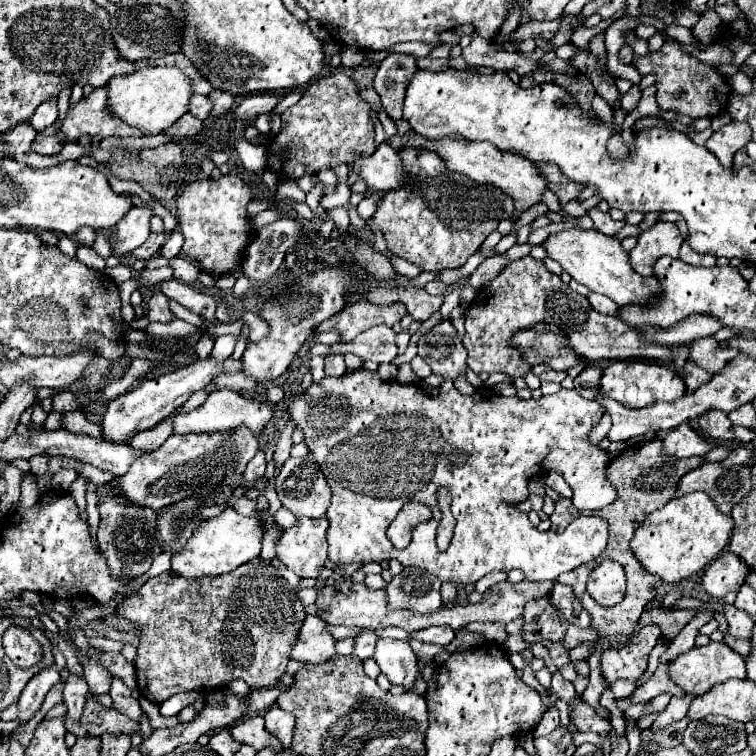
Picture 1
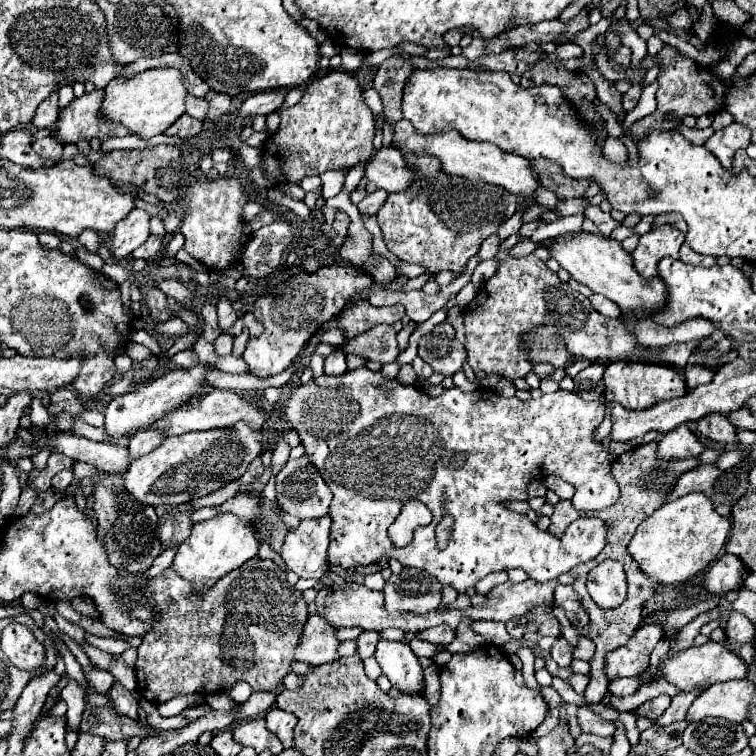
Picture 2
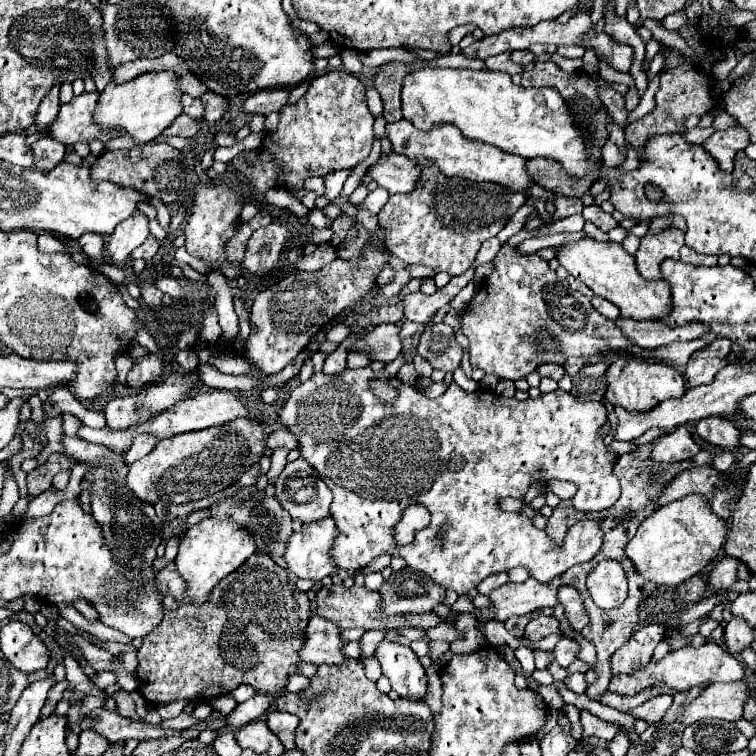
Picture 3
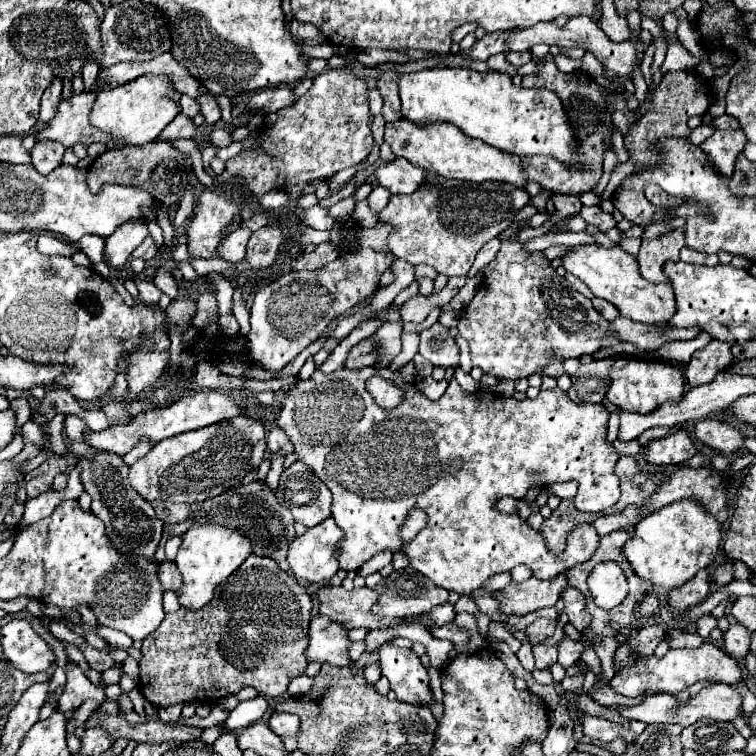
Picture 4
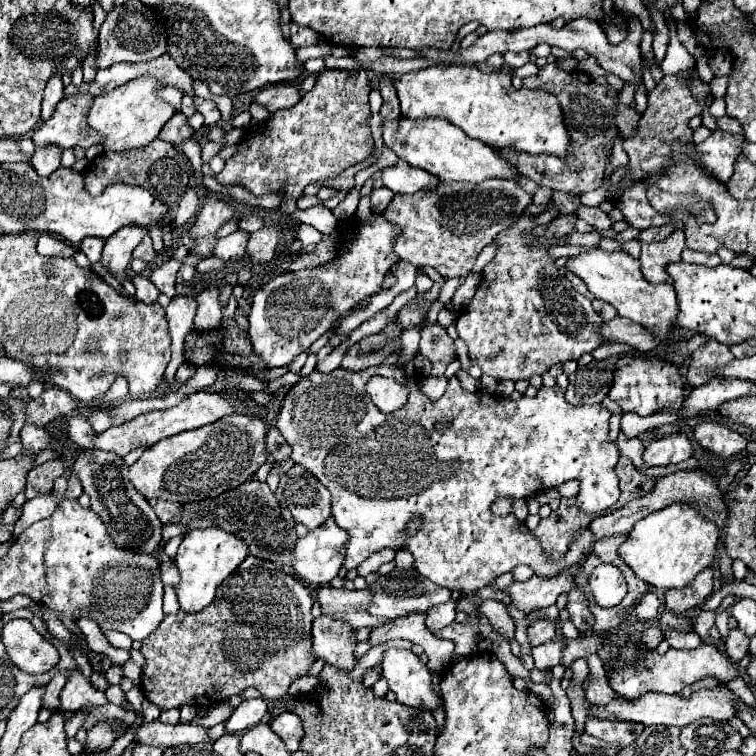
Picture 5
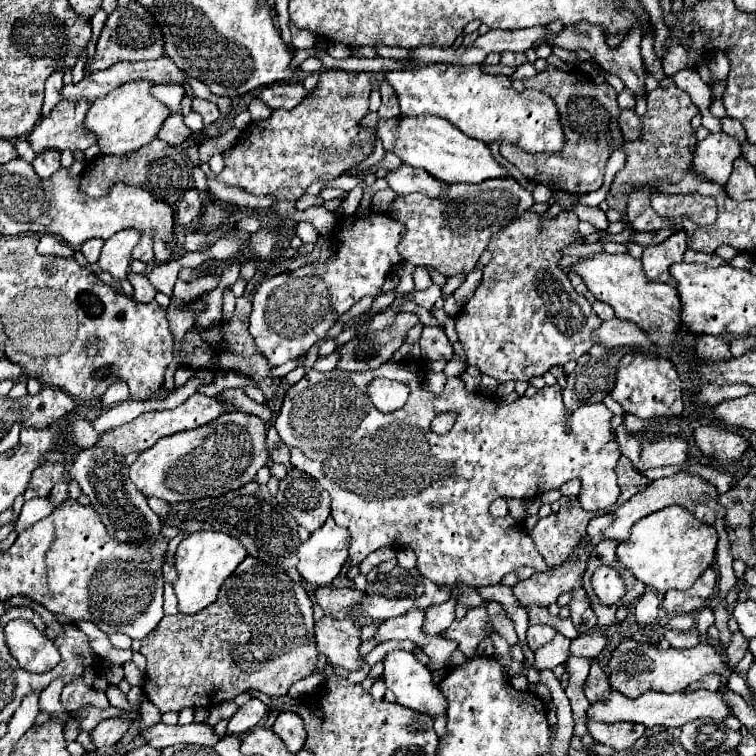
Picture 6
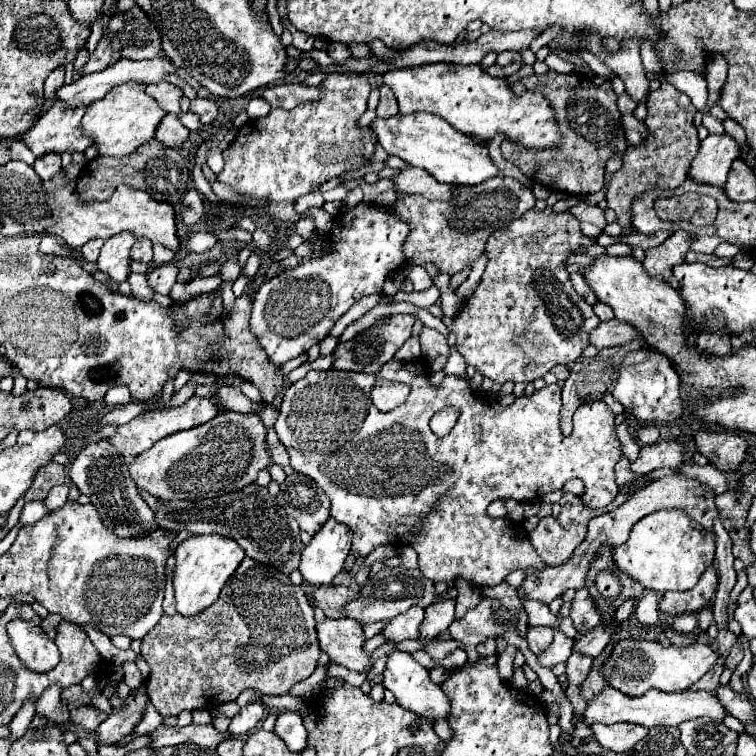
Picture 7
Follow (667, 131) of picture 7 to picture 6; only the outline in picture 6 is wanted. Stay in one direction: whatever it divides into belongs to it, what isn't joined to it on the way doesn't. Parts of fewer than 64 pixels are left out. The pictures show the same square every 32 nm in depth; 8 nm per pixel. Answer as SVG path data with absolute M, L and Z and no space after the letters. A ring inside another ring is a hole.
M670 76L660 80L658 88L648 92L648 110L642 118L642 134L638 140L624 142L624 152L628 156L626 166L614 176L610 194L606 202L610 208L616 208L622 212L624 218L624 208L626 208L626 194L632 192L634 188L640 186L654 186L660 180L680 180L682 172L688 168L692 160L692 152L696 146L694 138L694 128L690 126L690 120L698 114L698 106L692 102L686 90L678 88Z

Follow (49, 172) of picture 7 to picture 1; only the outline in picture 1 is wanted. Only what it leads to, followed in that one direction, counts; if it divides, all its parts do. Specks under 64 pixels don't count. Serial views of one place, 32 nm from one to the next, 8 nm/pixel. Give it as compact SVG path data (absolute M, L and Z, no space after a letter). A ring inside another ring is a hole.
M38 136L34 142L32 142L32 150L38 152L38 154L58 154L62 150L62 142L58 140L58 136Z

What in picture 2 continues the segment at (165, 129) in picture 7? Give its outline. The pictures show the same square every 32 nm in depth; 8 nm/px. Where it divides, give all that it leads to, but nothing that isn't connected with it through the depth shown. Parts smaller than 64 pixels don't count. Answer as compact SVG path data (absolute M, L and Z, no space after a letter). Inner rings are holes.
M182 114L182 116L176 120L176 124L172 124L164 134L168 134L168 136L178 136L178 138L192 138L192 136L196 136L200 130L202 130L202 122L200 122L200 120L188 116L188 114Z

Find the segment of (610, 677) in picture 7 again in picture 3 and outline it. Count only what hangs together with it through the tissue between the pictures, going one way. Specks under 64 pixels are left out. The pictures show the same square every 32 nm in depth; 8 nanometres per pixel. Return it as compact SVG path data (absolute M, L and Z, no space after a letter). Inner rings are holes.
M706 642L700 648L688 646L688 648L680 648L680 650L668 652L660 662L656 662L656 664L648 662L646 668L640 668L632 676L614 676L610 680L608 690L616 692L620 696L634 696L642 688L666 684L666 686L670 686L674 690L684 690L686 692L686 690L690 690L692 686L698 686L698 684L734 682L734 680L742 680L742 678L744 678L744 664L736 656L726 652L722 646L718 646L714 642Z

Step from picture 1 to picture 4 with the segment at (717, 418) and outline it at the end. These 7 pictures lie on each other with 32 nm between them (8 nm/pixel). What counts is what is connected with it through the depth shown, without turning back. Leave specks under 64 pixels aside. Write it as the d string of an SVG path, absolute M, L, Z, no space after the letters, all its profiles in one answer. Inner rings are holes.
M716 418L700 420L696 424L696 438L706 446L724 454L732 454L744 446L742 434L728 422L722 422Z

